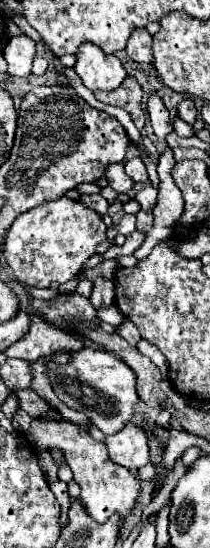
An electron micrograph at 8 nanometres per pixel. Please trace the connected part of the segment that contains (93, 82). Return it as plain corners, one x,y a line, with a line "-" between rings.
83,43
75,57
77,63
73,69
83,85
91,91
111,91
119,87
121,81
127,77
121,61
115,55
105,55
101,47
93,47
93,43

